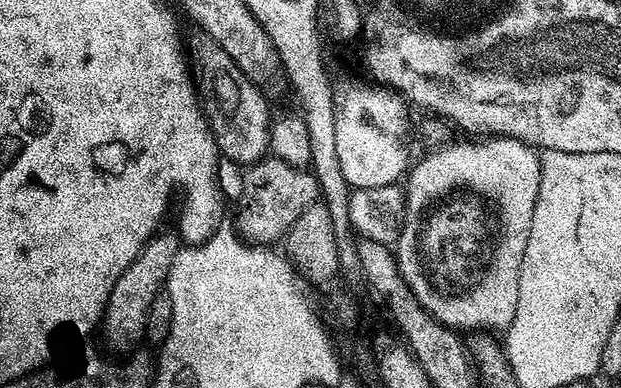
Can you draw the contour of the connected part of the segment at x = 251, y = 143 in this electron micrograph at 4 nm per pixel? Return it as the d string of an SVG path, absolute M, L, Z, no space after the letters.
M233 70L232 73L232 79L219 79L212 71L205 73L204 87L202 83L202 110L216 137L216 146L219 147L221 156L225 160L233 159L236 163L251 165L269 154L268 135L273 130L274 115L268 112L268 101L262 93L262 87L252 83L240 70Z

